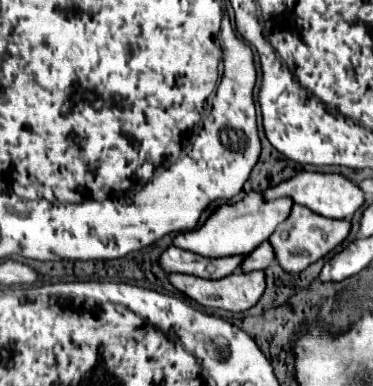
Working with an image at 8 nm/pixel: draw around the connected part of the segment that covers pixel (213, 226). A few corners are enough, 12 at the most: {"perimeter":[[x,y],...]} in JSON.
{"perimeter":[[250,192],[172,244],[206,256],[248,254],[288,218],[292,200]]}

